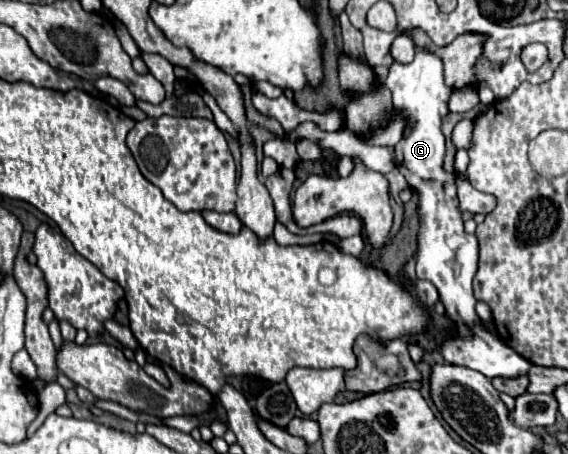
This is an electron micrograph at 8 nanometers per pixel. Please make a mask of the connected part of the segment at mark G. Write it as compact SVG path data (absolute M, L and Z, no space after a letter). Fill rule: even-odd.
M416 47L416 57L408 65L390 67L386 87L392 91L394 109L402 111L406 119L406 135L396 143L396 165L406 177L410 189L418 195L418 249L416 249L416 275L436 285L446 315L456 323L458 337L442 345L442 357L450 365L462 365L482 373L488 379L504 377L516 379L528 375L530 363L514 349L506 347L496 335L480 325L474 311L476 299L472 295L472 277L478 267L478 241L476 235L464 231L462 211L456 195L456 181L466 179L464 173L450 173L444 169L446 139L442 133L442 119L450 113L448 99L450 87L444 85L442 61Z

